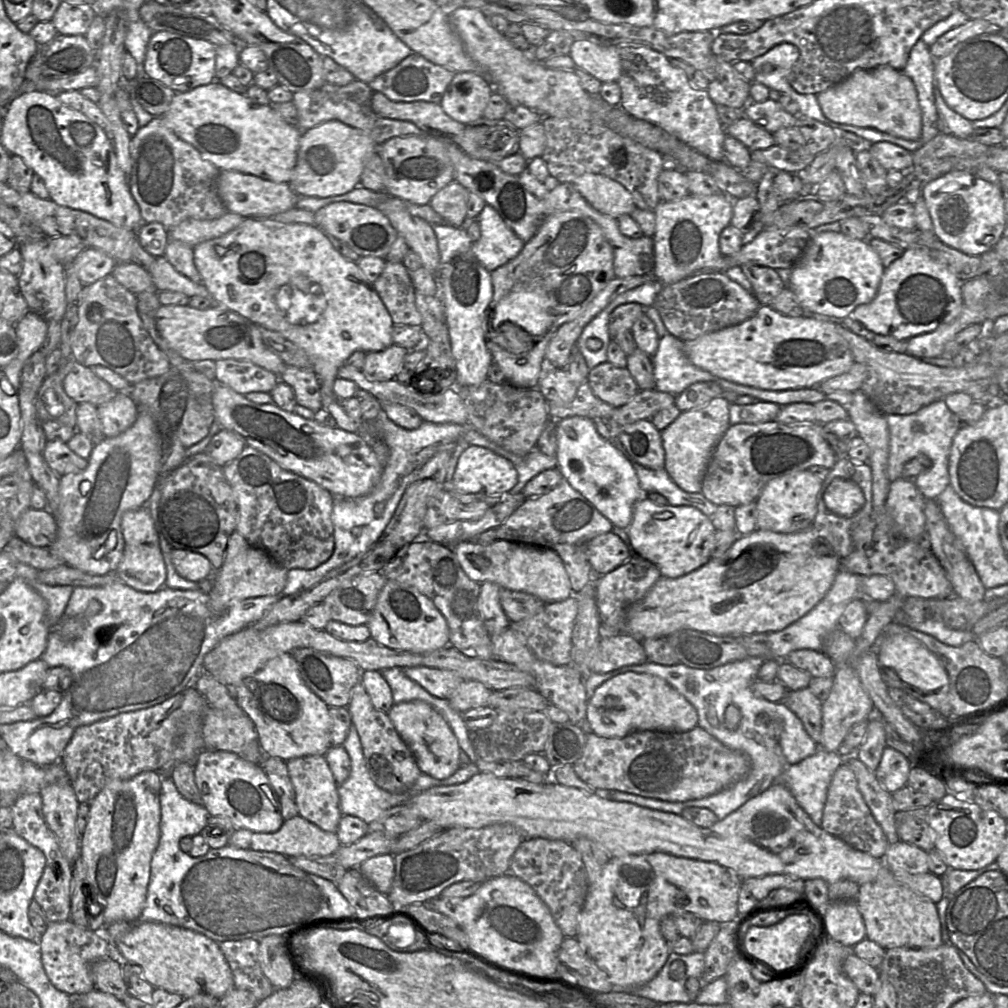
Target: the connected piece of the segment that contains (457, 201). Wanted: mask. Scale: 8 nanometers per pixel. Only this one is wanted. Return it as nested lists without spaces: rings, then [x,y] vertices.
[[[453,181],[439,190],[429,205],[447,224],[460,227],[465,220],[469,191],[460,183]]]

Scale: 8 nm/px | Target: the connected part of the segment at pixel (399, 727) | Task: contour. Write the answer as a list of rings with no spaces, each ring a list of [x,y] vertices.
[[[421,700],[394,704],[388,712],[396,731],[412,751],[421,773],[435,779],[449,778],[460,767],[460,748],[447,721]]]

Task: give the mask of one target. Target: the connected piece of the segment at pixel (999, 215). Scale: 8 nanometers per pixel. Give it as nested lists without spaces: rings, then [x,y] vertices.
[[[973,172],[946,173],[924,185],[921,196],[930,214],[933,232],[939,240],[966,255],[982,256],[992,250],[1006,233],[1004,199],[1000,187]]]

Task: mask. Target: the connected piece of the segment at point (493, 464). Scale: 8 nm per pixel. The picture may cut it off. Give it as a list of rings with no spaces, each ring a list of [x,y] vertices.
[[[469,446],[459,457],[452,488],[464,494],[506,495],[517,484],[517,469],[510,461],[488,448]]]

